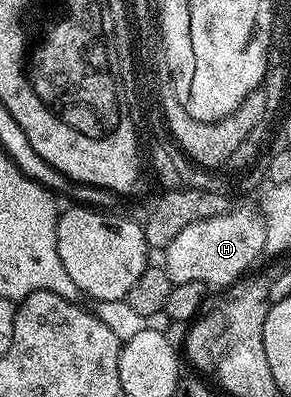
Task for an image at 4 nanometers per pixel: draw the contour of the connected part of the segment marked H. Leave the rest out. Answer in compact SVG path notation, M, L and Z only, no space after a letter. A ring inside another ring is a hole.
M243 208L235 214L229 216L229 220L225 218L217 218L217 220L209 220L203 224L195 224L191 228L187 228L175 244L168 246L171 252L168 256L161 258L161 268L172 285L177 283L201 283L208 287L221 286L227 288L237 282L255 263L253 254L257 252L259 244L263 238L263 230L261 230L261 222L259 218L253 214L253 210Z

